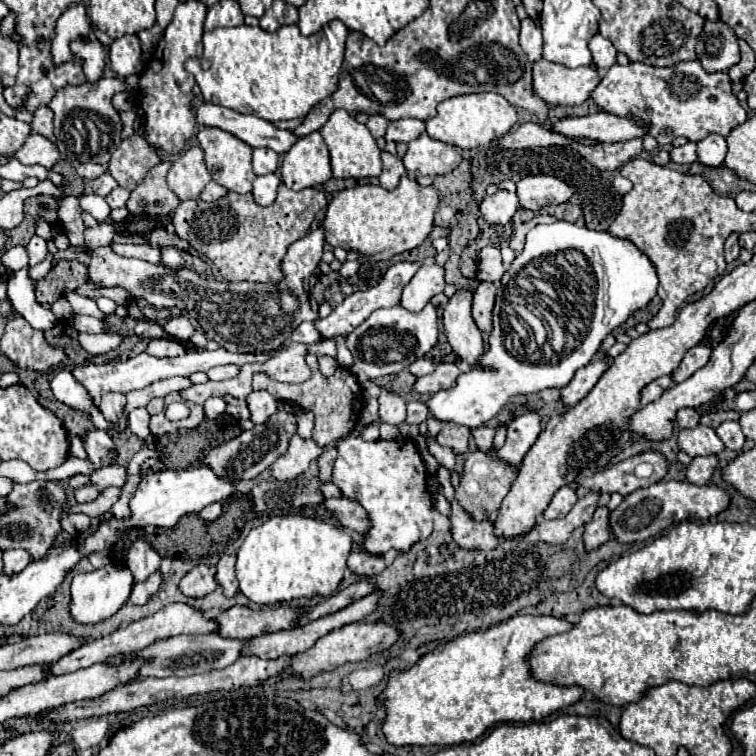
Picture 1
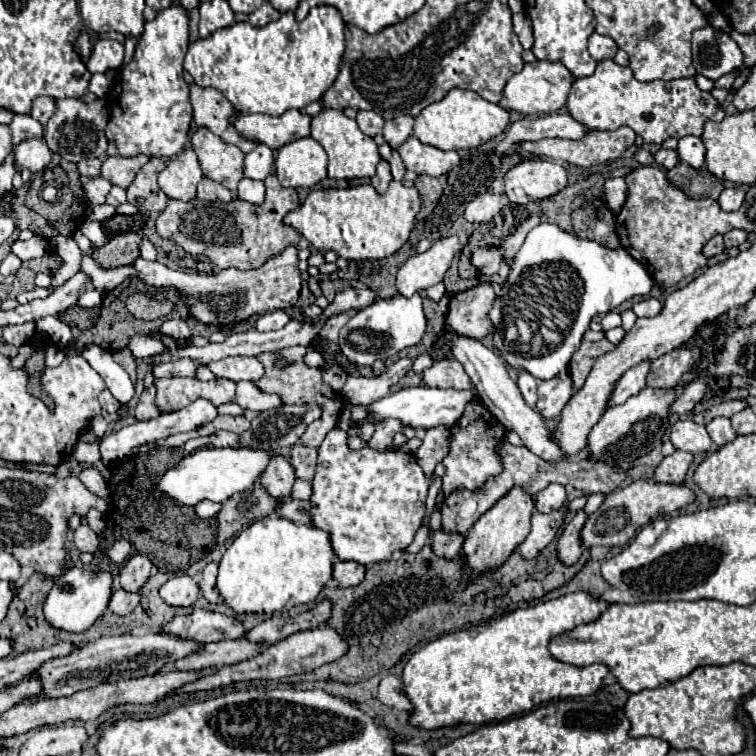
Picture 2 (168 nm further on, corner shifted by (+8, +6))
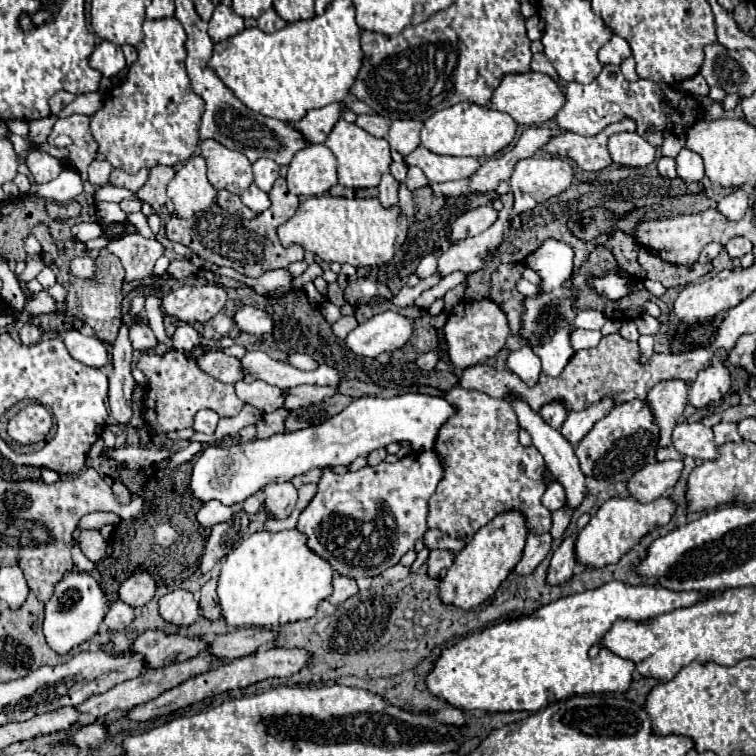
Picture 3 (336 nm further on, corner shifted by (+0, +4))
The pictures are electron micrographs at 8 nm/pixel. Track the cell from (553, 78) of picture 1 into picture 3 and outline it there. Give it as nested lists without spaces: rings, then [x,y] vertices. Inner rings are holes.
[[[526,72],[526,74],[506,76],[500,82],[500,86],[494,90],[488,108],[510,114],[522,126],[540,126],[542,122],[552,120],[558,114],[558,110],[562,108],[562,102],[564,102],[564,94],[558,82],[554,82],[550,76],[540,72]]]

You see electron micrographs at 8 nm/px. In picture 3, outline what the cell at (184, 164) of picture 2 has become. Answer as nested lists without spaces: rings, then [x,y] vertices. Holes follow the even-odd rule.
[[[200,154],[176,170],[176,176],[168,184],[168,196],[178,218],[190,218],[216,202],[216,190],[206,178],[206,162]]]

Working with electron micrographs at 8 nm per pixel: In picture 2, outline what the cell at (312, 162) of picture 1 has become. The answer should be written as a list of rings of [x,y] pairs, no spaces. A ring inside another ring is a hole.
[[[298,138],[278,150],[276,176],[286,188],[310,188],[326,178],[326,152],[312,138]]]

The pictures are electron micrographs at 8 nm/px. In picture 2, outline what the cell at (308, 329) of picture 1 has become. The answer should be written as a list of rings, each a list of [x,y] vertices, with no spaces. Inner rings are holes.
[[[278,310],[278,312],[272,312],[272,314],[266,314],[266,316],[260,316],[256,320],[256,330],[258,332],[268,332],[268,330],[280,330],[284,328],[286,324],[290,322],[290,316],[284,312],[284,310]]]

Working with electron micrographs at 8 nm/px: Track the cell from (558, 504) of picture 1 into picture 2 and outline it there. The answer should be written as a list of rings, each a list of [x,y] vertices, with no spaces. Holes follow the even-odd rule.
[[[550,484],[536,494],[536,510],[542,514],[554,512],[566,504],[566,488],[562,484]]]

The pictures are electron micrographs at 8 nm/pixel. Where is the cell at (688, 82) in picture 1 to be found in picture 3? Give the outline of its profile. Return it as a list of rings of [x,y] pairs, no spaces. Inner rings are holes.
[[[604,66],[602,72],[598,74],[598,78],[590,84],[578,84],[578,82],[568,82],[562,86],[564,88],[564,106],[560,108],[560,112],[556,114],[556,124],[562,130],[574,132],[574,134],[582,134],[582,136],[594,136],[600,130],[604,130],[608,124],[612,122],[620,122],[624,116],[634,118],[636,122],[636,132],[642,134],[652,146],[660,148],[664,138],[664,132],[674,132],[678,136],[686,134],[686,130],[690,130],[690,126],[694,126],[694,122],[698,120],[698,102],[692,100],[690,96],[678,92],[676,88],[668,86],[668,84],[658,84],[658,82],[650,82],[650,80],[638,80],[638,82],[630,82],[622,76],[620,66]]]

